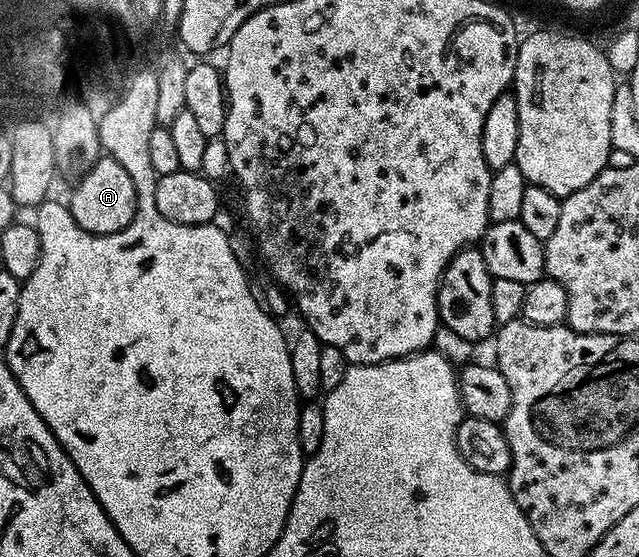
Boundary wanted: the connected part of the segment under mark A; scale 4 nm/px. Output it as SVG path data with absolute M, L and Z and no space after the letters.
M102 157L75 184L72 199L67 200L68 210L82 229L95 235L109 235L125 231L132 226L136 213L136 181L133 172L122 169L114 157Z

